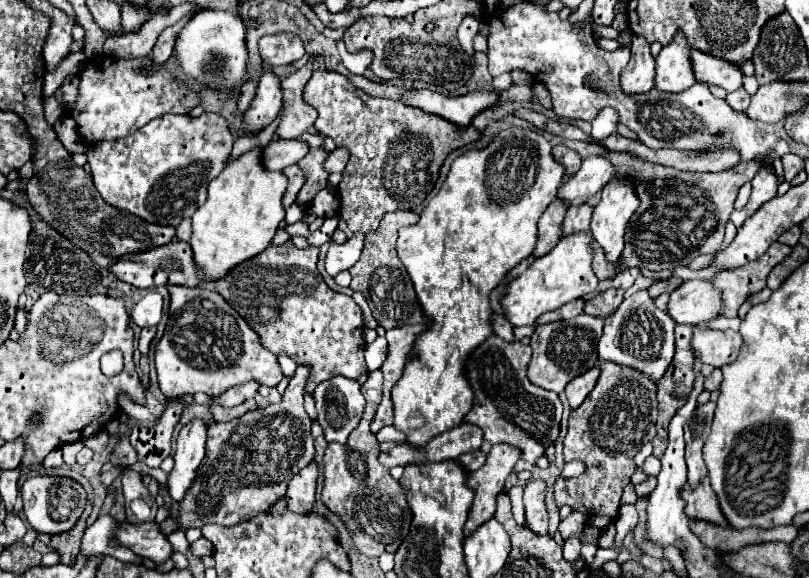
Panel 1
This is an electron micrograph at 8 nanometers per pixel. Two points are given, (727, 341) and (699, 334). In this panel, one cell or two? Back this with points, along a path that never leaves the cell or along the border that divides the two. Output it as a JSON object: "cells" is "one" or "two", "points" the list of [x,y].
{"cells":"one","points":[[713,337]]}

